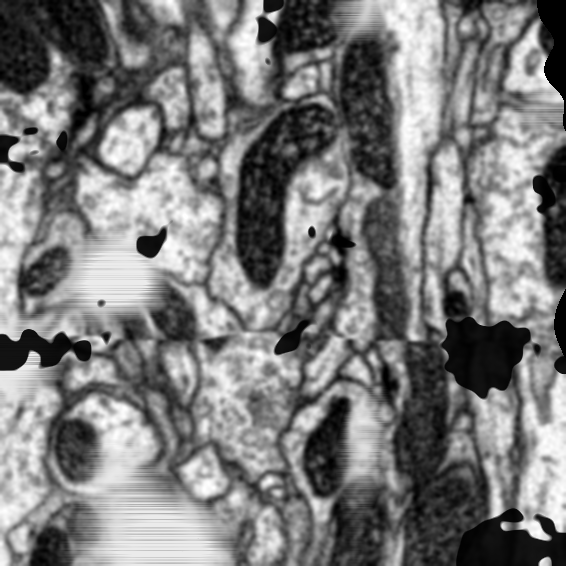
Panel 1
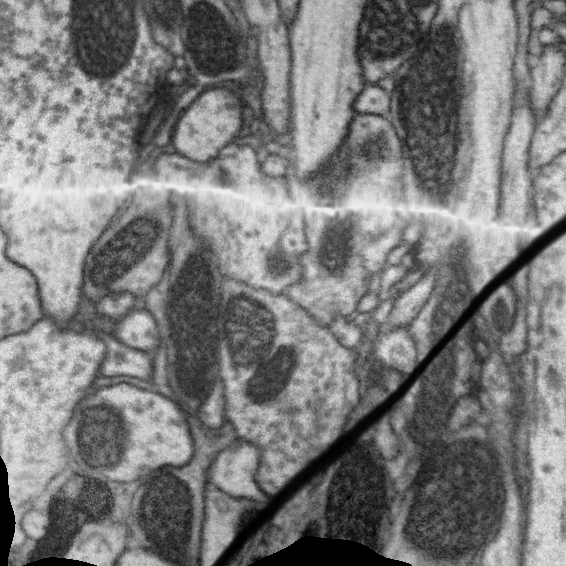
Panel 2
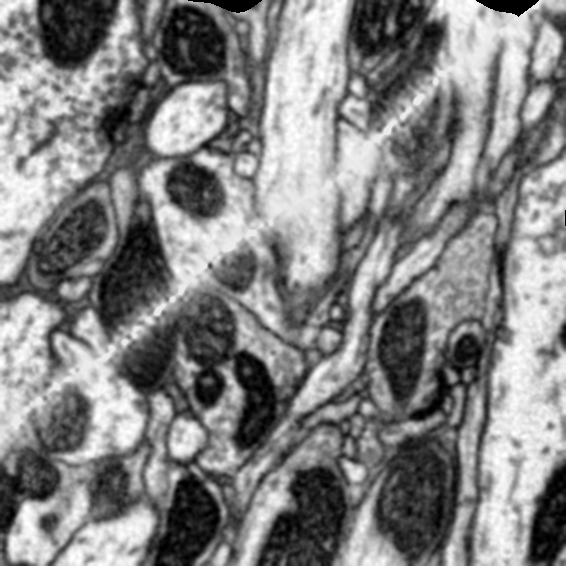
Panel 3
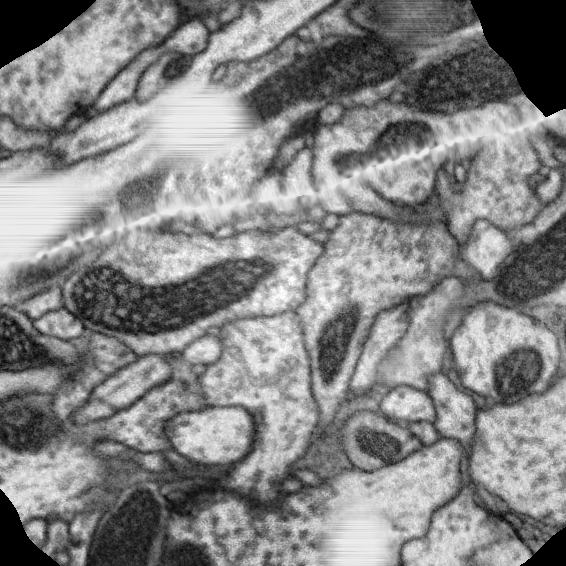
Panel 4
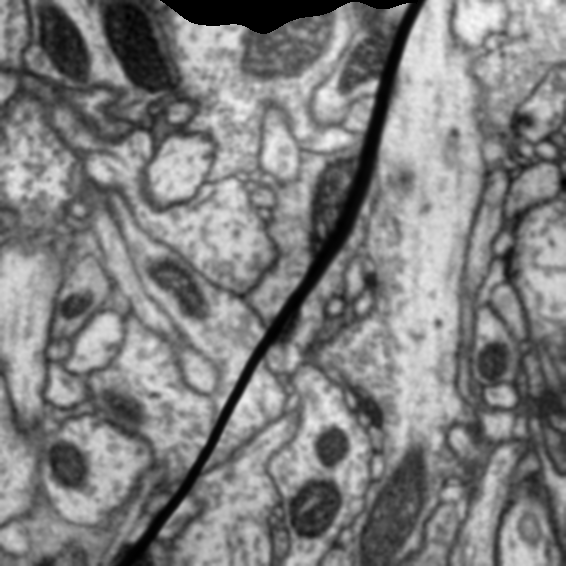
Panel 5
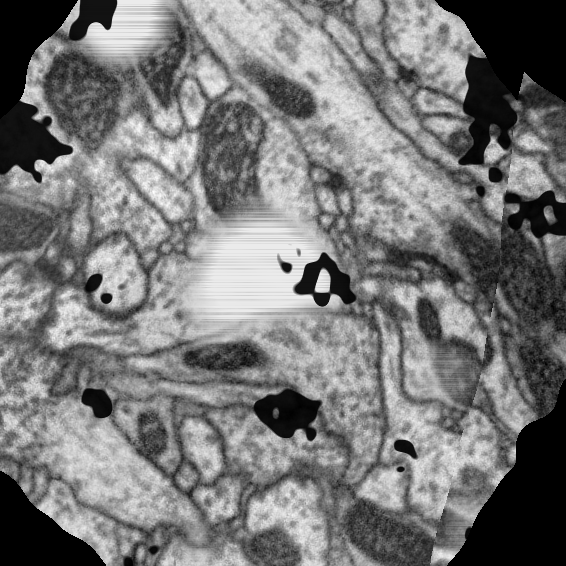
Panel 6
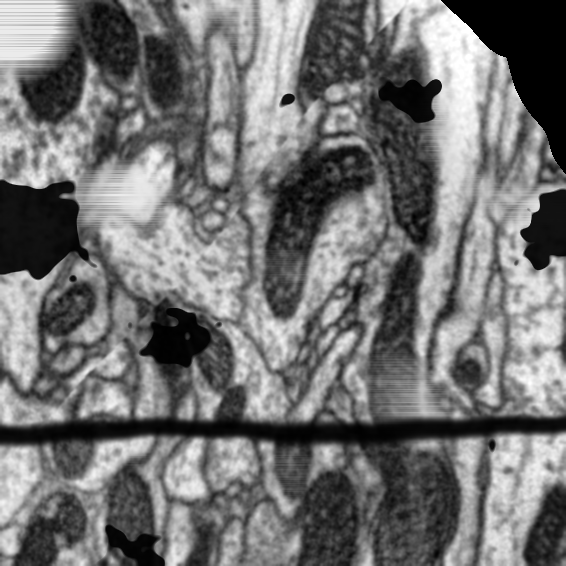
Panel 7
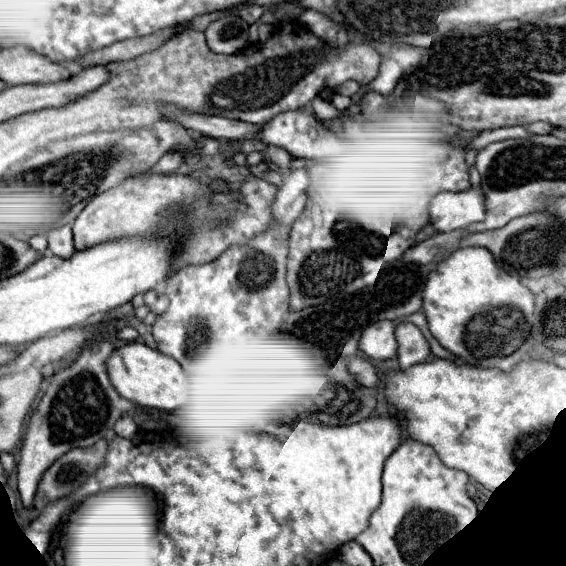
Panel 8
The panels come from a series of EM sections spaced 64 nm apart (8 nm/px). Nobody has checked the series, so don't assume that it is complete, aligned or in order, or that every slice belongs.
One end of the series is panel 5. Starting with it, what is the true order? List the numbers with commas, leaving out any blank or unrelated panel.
5, 6, 4, 1, 7, 2, 8, 3

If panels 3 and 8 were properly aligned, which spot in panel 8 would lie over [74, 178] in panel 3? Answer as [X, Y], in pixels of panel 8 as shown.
[250, 444]

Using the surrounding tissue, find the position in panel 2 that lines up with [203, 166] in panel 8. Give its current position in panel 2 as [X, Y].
[396, 254]

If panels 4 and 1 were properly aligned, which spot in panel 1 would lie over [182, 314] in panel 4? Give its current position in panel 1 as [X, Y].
[250, 187]

